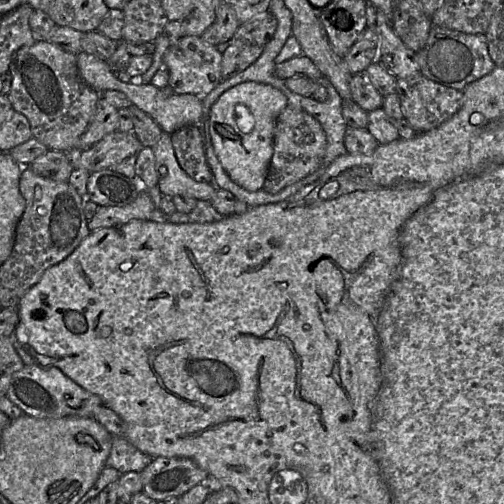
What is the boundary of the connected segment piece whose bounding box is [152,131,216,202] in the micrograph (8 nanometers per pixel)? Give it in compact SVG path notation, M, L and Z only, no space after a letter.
M163 132L152 147L158 172L158 187L165 196L185 195L209 201L216 189L210 183L197 182L179 165L171 142L171 134Z

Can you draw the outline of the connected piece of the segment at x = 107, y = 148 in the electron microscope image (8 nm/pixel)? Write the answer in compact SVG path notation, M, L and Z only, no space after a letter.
M133 128L133 130L129 132L121 132L116 130L110 134L107 134L87 150L71 150L66 153L70 154L70 160L72 161L73 168L85 169L89 173L93 173L103 169L108 169L115 164L120 163L122 160L136 155L142 148L143 146L137 138Z

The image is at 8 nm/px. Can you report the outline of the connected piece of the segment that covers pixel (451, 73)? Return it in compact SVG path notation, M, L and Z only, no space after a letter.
M438 26L431 27L426 44L418 53L418 61L423 76L459 91L495 68L485 34L467 34Z

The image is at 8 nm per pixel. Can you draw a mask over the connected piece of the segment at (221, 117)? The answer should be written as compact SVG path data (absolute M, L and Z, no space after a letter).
M249 81L225 91L211 108L209 134L214 152L230 179L245 190L254 192L263 187L273 155L276 120L287 105L282 91Z

